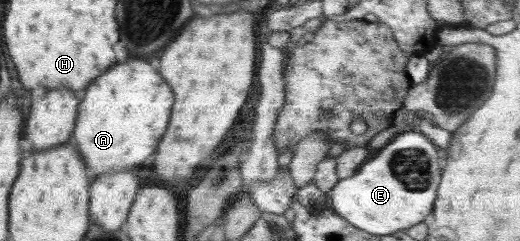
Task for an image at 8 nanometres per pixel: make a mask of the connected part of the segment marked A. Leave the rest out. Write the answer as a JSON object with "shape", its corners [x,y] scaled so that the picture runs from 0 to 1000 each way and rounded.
{"shape":[[[248,232],[185,320],[156,390],[152,427],[133,585],[158,643],[179,755],[204,718],[256,710],[300,627],[327,502],[335,394],[287,253]]]}

